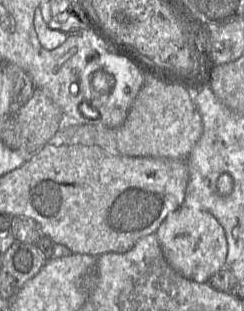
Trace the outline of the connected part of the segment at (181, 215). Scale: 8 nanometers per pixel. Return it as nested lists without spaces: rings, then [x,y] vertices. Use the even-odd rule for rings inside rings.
[[[183,204],[167,215],[156,236],[168,264],[189,280],[206,283],[226,267],[228,243],[225,231],[218,220],[205,210]]]

